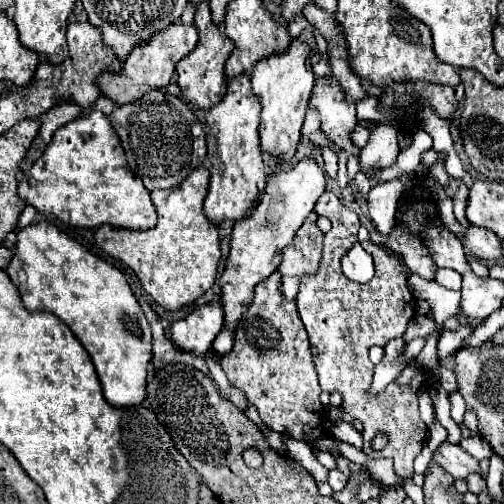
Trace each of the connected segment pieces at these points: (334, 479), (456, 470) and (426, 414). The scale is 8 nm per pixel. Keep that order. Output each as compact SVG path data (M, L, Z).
M330 470L328 472L328 484L332 486L334 492L342 492L344 486L346 486L346 478L344 478L344 474L340 470Z
M444 442L432 456L448 474L454 476L454 480L458 478L466 478L468 474L478 474L482 476L482 468L480 468L480 462L470 456L462 446L458 444L448 444Z
M428 390L420 392L420 416L428 426L434 422L434 406L432 406L432 398Z

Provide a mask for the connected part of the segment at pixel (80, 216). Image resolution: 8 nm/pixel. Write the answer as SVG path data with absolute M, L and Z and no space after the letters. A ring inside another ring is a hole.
M90 112L86 116L80 116L70 124L62 126L58 132L54 132L52 142L46 146L44 154L32 164L30 172L22 172L18 196L22 196L22 200L34 206L38 212L54 214L56 218L72 226L96 228L102 224L112 224L134 230L146 230L156 226L156 208L150 200L150 190L142 184L142 180L136 180L136 176L130 172L122 144L112 124L102 112Z

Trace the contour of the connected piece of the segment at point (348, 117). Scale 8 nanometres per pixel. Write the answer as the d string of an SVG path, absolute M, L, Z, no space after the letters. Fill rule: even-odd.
M316 80L314 94L310 104L318 110L322 130L332 144L338 144L342 150L350 152L352 156L360 158L360 148L350 140L358 118L356 106L344 102L344 94L334 80Z

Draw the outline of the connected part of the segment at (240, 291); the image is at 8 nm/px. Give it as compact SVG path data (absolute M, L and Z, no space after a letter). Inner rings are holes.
M302 158L292 168L276 166L268 174L266 188L260 202L252 208L250 216L236 220L230 238L230 256L226 260L226 270L222 272L222 304L224 304L224 324L236 328L244 310L252 304L254 286L266 280L278 266L278 254L286 244L290 244L296 230L314 210L318 198L326 190L326 172L314 158Z

